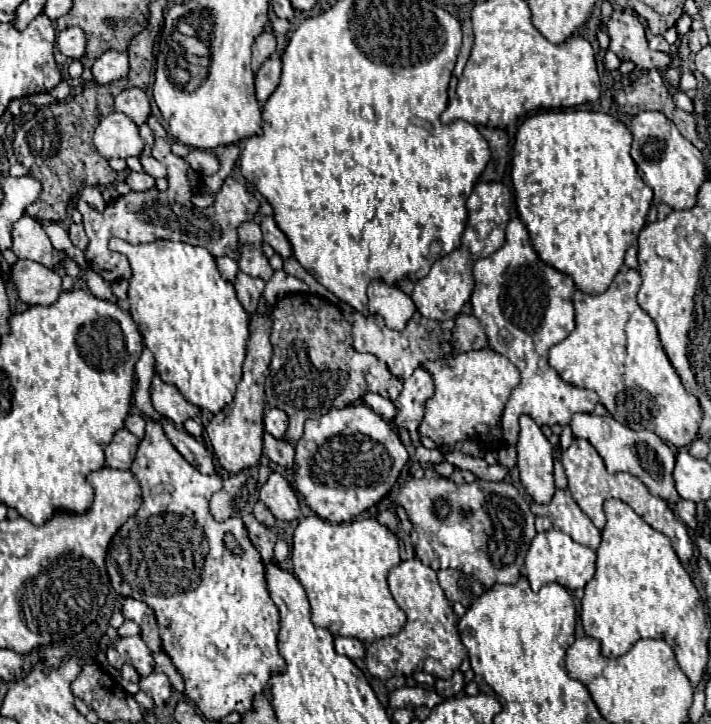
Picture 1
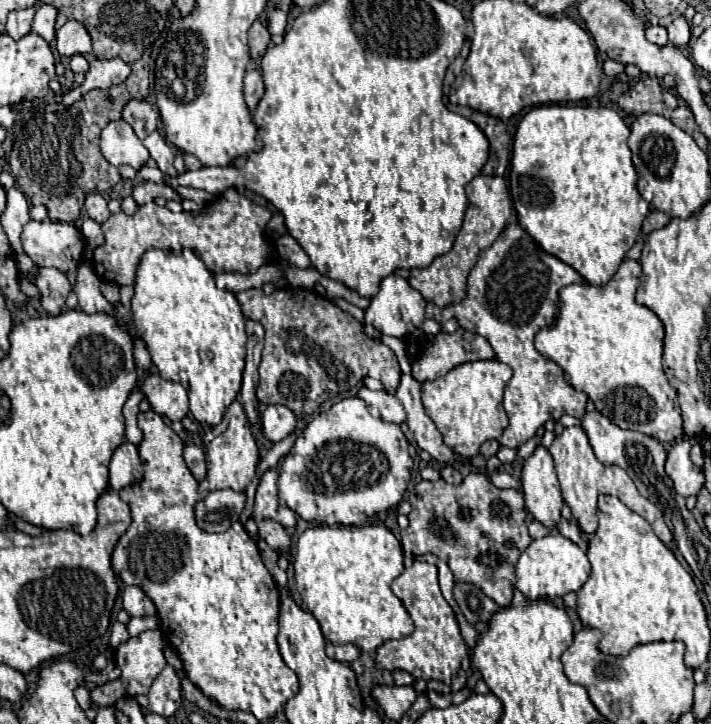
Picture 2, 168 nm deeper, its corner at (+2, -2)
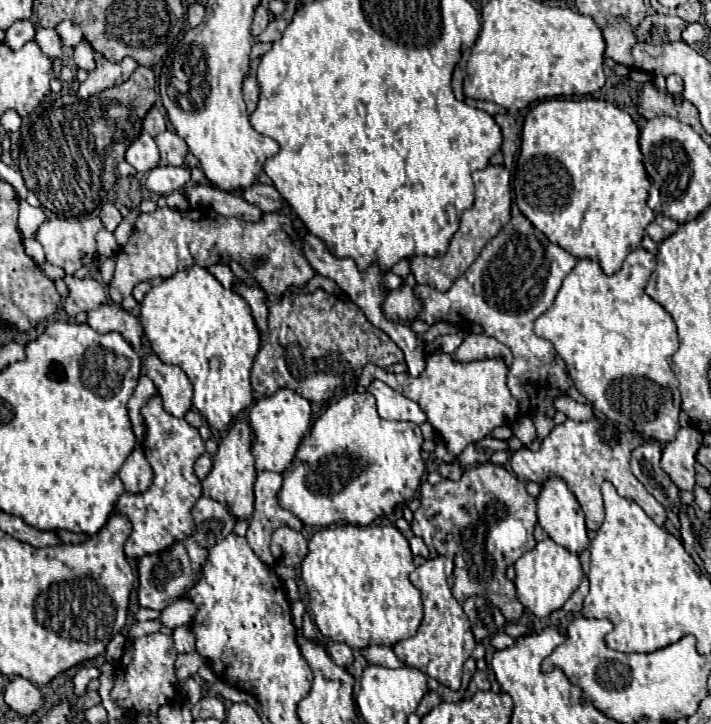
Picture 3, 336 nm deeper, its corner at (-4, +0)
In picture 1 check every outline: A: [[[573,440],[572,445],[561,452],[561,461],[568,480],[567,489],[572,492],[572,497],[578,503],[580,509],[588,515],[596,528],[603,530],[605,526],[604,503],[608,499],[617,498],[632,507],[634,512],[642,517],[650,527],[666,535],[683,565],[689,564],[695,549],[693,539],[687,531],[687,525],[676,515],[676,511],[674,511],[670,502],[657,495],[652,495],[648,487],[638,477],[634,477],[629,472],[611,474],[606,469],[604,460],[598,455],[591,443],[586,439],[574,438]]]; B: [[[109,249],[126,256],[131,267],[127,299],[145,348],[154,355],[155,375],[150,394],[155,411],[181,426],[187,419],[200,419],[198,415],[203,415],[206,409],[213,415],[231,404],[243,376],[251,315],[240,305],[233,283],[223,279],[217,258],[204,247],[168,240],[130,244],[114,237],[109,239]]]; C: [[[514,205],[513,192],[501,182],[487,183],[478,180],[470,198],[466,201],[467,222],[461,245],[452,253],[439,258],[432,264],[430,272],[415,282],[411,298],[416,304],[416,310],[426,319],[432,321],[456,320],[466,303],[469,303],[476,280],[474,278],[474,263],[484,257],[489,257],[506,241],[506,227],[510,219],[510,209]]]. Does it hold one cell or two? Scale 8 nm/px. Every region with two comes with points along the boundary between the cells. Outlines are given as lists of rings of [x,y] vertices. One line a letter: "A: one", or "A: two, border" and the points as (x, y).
A: one
B: two, border (155, 374), (161, 380), (173, 384), (202, 412)
C: one

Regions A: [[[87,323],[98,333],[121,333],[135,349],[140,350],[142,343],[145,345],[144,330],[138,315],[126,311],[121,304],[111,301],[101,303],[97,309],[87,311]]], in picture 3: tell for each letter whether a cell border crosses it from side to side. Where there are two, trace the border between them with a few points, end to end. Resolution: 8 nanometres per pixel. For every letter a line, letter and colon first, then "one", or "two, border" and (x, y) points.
A: one

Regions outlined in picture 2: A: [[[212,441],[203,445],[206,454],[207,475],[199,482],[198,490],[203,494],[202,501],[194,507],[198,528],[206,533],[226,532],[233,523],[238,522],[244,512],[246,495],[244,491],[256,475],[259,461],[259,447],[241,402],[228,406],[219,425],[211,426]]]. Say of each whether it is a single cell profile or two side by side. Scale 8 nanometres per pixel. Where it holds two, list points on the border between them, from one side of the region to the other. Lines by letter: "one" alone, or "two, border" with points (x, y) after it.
A: two, border (243, 492), (224, 488), (208, 491), (204, 495)

